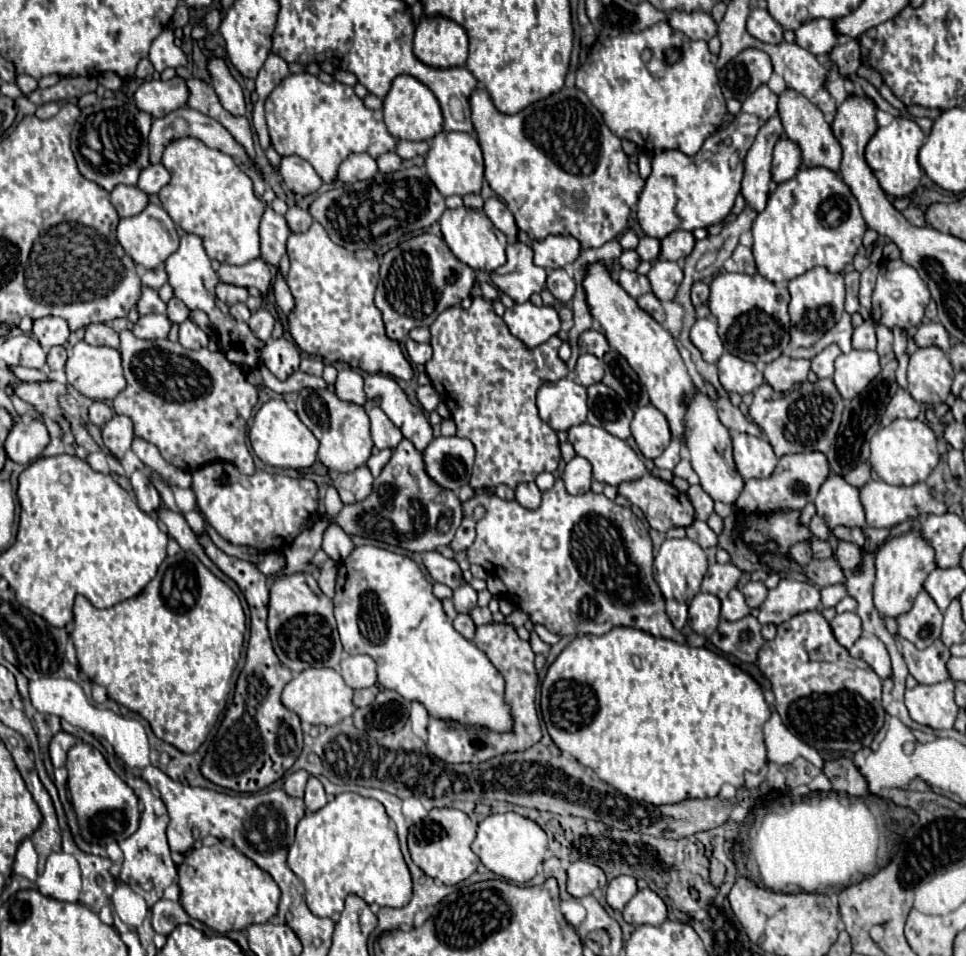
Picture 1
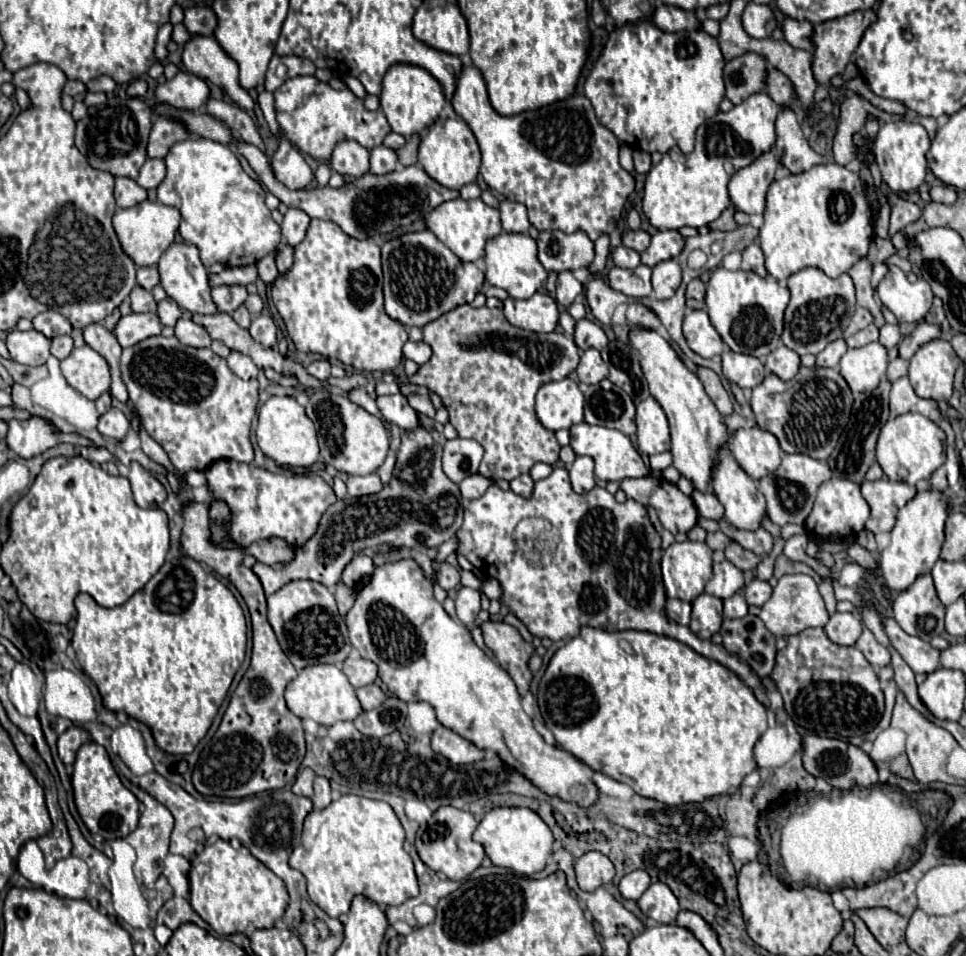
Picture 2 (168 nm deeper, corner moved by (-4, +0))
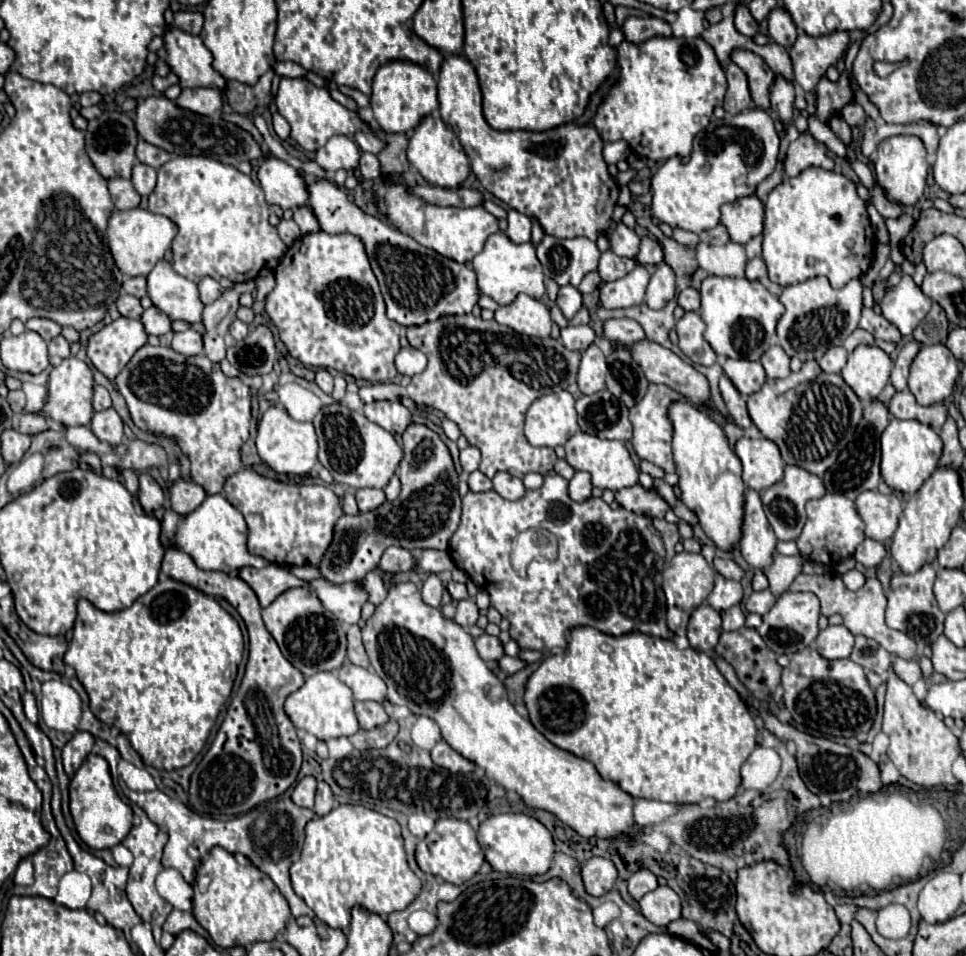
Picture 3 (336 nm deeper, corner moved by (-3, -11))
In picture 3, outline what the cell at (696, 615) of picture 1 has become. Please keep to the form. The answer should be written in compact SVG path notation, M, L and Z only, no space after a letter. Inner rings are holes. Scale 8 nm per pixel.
M702 604L698 606L688 622L688 640L690 640L690 648L698 650L698 652L706 652L712 654L718 638L720 638L720 612L716 612L712 606Z

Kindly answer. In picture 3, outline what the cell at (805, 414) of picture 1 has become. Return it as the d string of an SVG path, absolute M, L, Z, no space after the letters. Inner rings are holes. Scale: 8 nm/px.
M808 360L796 374L790 374L784 380L766 380L760 392L748 396L748 414L758 430L776 442L780 448L782 460L792 466L800 466L816 476L822 476L838 458L842 448L852 440L858 422L862 420L862 404L858 396L842 382L840 374L824 374L816 360Z

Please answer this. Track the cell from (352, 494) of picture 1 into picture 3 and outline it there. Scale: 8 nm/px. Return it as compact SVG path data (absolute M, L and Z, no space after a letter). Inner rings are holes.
M362 488L362 490L356 490L356 502L358 502L360 512L372 512L380 504L384 504L384 500L386 500L384 490L378 490L378 488Z

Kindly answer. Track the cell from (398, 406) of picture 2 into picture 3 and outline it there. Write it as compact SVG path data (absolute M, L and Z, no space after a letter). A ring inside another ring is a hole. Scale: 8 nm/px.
M372 402L364 406L364 416L392 434L402 434L410 420L410 410L400 402Z

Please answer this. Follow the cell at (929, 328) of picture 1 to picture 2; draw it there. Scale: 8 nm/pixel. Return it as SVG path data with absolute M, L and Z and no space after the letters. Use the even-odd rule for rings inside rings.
M919 321L917 327L901 341L901 345L899 345L899 355L901 355L903 359L911 359L913 353L915 353L921 345L925 345L925 343L929 343L929 341L933 341L933 339L939 339L939 337L941 337L941 327L939 327L939 325L929 325L927 321Z

